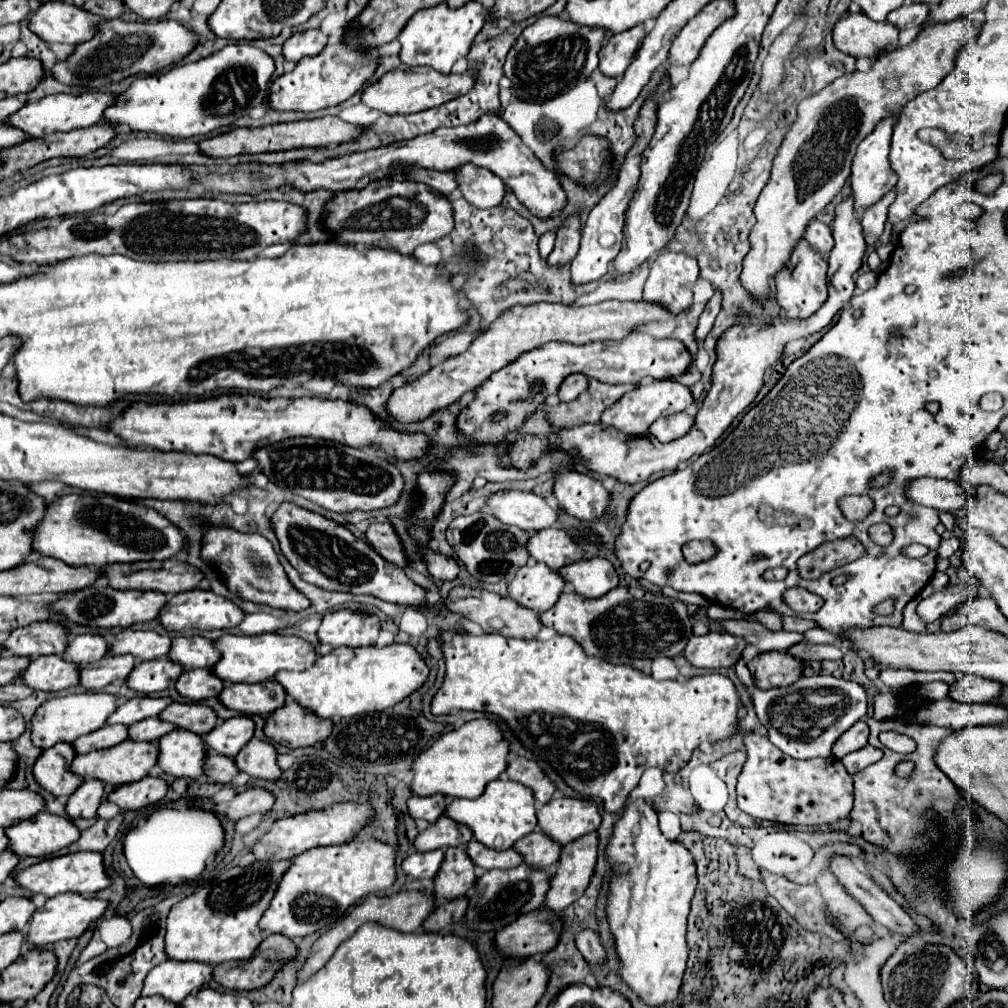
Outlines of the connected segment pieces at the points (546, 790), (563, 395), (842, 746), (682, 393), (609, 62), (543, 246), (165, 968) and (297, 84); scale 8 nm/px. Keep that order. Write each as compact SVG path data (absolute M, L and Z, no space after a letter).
M520 756L512 758L508 762L506 776L514 782L520 782L520 784L532 788L534 796L536 796L536 806L544 806L548 800L552 800L552 796L556 792L556 784L548 778L544 768L540 768L540 764L536 760L528 760L528 758L520 758Z
M570 374L570 376L560 384L558 396L560 396L562 402L570 402L570 400L578 398L586 388L588 388L588 378L586 378L586 376L582 376L582 374Z
M860 720L836 740L832 752L836 758L842 758L854 750L864 748L866 744L868 744L868 724L864 720Z
M652 380L652 382L638 386L636 390L628 392L628 394L624 394L616 404L606 408L600 416L600 422L616 428L628 436L644 436L648 432L648 424L652 424L652 420L656 420L660 416L670 416L670 414L682 412L690 404L692 404L692 394L686 386L682 386L678 382L670 382L670 380Z
M638 24L636 28L630 28L628 32L612 34L608 38L608 48L604 44L604 48L600 50L600 70L606 76L620 78L630 66L630 62L634 60L642 40L644 40L642 24Z
M550 230L549 232L545 233L540 237L539 251L540 255L543 258L547 258L550 252L553 250L555 239L556 239L556 234L554 233L554 230Z
M166 960L146 976L142 996L160 994L166 1000L182 1002L192 990L200 990L208 976L212 976L210 964Z
M344 40L326 46L318 56L304 56L292 72L282 74L274 80L272 92L268 96L270 110L300 110L316 112L328 106L338 106L340 102L354 96L364 82L372 78L378 68L378 54L364 48L352 48Z

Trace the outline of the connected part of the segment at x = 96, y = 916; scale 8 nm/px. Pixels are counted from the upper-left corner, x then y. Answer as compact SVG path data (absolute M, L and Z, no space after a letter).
M64 892L58 894L54 898L50 898L44 908L38 908L32 916L30 922L30 932L28 932L28 940L36 946L46 946L50 942L58 942L58 940L70 940L70 938L80 938L88 926L96 920L100 920L104 916L104 912L108 910L110 902L108 900L100 900L100 898L90 898L90 896L82 896L76 892Z

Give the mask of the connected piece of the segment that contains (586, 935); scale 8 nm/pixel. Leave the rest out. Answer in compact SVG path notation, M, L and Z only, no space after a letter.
M584 930L584 932L576 938L576 946L578 946L578 950L584 954L584 958L586 958L588 964L602 966L602 964L608 960L606 950L602 948L598 934L592 932L592 930Z

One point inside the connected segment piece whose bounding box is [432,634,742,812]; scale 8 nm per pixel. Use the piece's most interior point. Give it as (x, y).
(600, 725)

